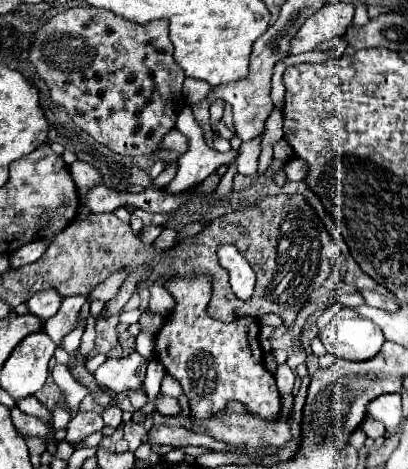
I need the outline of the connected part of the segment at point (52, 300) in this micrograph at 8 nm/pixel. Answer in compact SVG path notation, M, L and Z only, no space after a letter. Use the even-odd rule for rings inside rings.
M40 291L36 295L30 295L24 305L28 305L28 311L34 315L42 315L42 319L50 319L60 309L62 295L56 295L56 291Z

